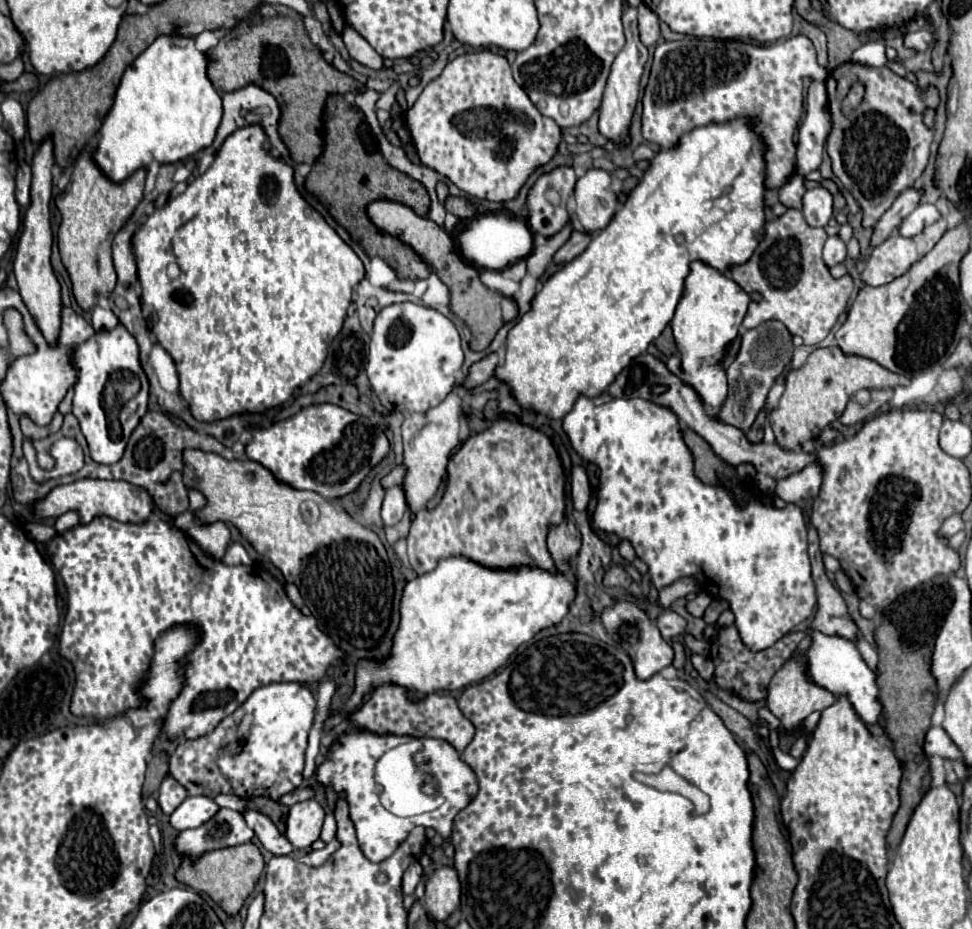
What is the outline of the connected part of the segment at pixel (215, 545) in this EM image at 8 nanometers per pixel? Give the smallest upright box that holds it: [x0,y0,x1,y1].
[174,511,230,559]

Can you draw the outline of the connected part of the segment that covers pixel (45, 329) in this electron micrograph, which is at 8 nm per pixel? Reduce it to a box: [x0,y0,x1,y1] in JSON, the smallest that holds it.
[14,141,62,347]

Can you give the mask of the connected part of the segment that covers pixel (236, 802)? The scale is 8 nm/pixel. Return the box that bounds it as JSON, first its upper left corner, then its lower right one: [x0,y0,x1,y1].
[214,794,246,812]

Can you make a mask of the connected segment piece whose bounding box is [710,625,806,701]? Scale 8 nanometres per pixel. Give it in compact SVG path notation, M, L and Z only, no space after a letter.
M730 625L730 627L722 627L720 629L720 635L716 641L712 641L712 651L710 651L710 659L712 663L716 665L716 683L718 687L722 689L730 689L734 691L736 695L740 695L742 699L746 701L762 701L768 693L768 683L770 679L774 677L774 673L792 657L792 653L796 651L798 643L806 637L804 631L792 631L788 635L784 635L782 639L778 639L772 647L764 649L764 651L750 651L740 635L738 635L738 629L736 625Z

